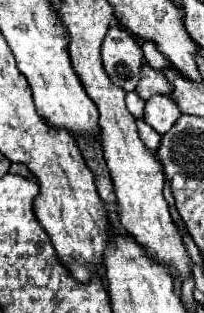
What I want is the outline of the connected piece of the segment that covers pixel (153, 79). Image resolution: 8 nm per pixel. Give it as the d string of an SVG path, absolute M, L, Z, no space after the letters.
M148 64L144 66L144 78L142 82L138 82L138 96L142 100L148 100L154 94L162 94L162 96L172 96L174 86L164 78L164 74L152 70Z

